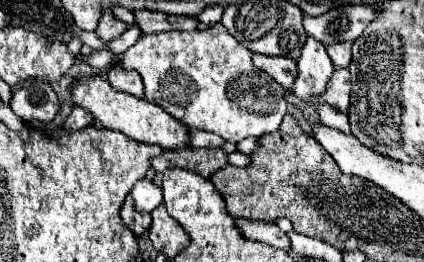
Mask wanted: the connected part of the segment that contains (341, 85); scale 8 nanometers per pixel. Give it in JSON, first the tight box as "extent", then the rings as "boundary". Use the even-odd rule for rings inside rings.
{"extent":[322,69,352,111],"boundary":[[[336,69],[334,75],[332,75],[332,81],[330,81],[330,87],[326,89],[322,101],[334,103],[340,111],[348,111],[348,107],[350,107],[350,89],[352,89],[350,71],[348,69]]]}

